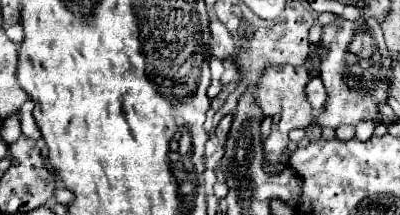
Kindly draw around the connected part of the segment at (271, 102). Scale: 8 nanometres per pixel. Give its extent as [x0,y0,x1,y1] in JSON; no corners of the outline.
[256,65,312,161]

